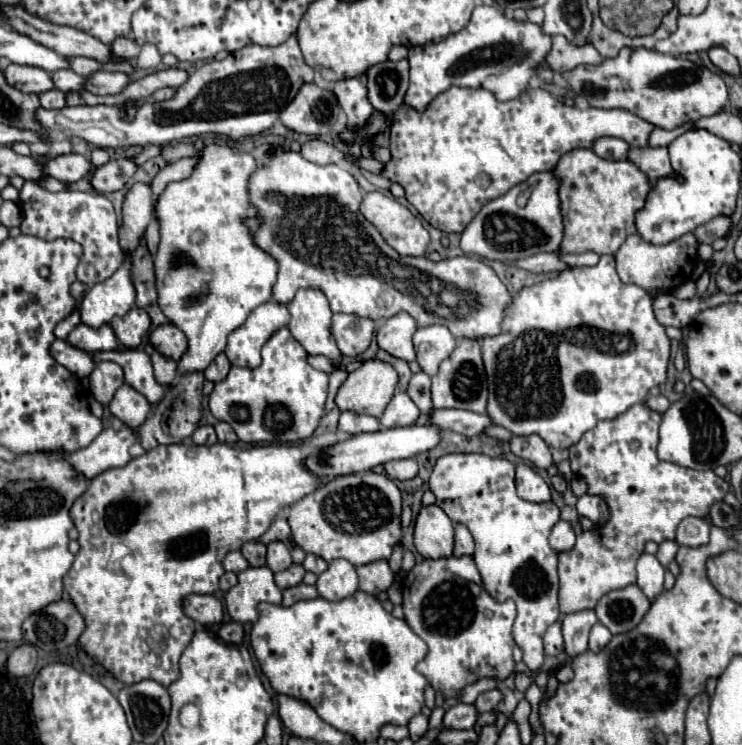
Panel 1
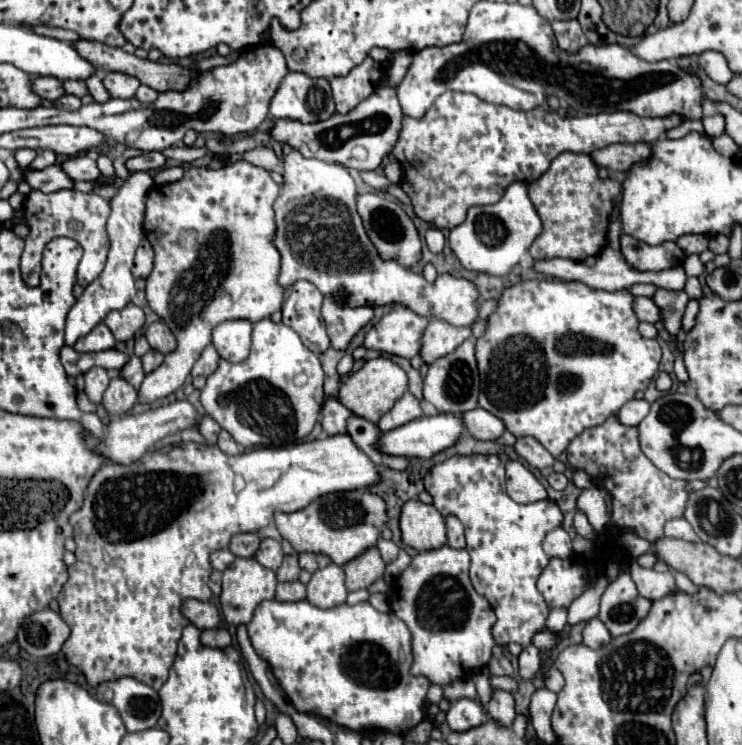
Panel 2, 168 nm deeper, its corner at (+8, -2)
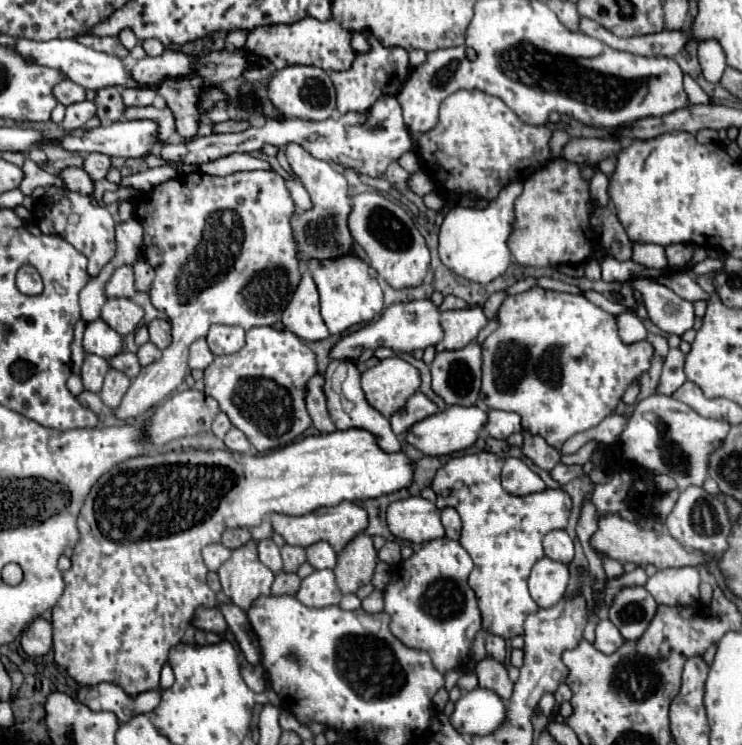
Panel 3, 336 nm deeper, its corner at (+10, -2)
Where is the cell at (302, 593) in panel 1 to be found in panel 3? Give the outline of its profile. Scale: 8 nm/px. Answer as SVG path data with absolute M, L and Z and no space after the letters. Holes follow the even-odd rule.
M278 573L272 585L272 595L296 595L300 589L300 577L296 573Z

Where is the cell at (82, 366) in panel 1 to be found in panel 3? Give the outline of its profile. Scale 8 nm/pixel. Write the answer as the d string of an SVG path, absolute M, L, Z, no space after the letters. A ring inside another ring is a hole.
M120 351L118 355L114 355L110 359L110 367L116 369L116 371L122 371L124 375L128 375L130 379L134 379L138 373L140 373L140 363L138 363L138 357L134 353L128 353L128 351Z

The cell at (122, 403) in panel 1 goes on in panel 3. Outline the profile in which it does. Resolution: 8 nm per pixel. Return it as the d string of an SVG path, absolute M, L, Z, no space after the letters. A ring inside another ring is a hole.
M110 369L106 379L104 379L102 391L100 391L100 397L102 397L104 405L110 407L110 409L118 409L118 405L120 405L128 387L130 387L130 379L124 373L120 373L116 369Z

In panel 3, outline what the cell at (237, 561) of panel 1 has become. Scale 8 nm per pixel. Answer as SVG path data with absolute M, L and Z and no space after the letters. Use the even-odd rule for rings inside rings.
M220 543L218 545L206 545L202 549L202 557L204 557L204 563L208 567L208 571L218 571L220 565L230 557L230 549L228 547L222 547Z

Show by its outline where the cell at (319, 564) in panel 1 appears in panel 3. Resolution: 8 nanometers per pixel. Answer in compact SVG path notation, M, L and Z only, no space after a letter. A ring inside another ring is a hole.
M324 541L306 547L306 559L314 569L332 569L336 565L336 557L336 551Z

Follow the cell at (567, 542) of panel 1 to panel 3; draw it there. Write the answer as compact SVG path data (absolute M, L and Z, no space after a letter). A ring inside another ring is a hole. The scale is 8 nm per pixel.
M550 531L544 537L544 553L552 561L570 563L574 559L574 543L566 531Z

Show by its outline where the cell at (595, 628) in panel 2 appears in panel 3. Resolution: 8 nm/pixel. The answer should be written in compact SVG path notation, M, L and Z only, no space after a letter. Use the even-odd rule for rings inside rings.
M602 617L596 625L596 639L594 639L594 647L602 653L614 653L620 645L624 643L620 631L612 625L612 621L608 621L606 617Z

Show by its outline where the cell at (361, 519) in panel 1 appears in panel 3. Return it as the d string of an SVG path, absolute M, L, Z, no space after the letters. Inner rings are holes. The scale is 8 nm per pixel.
M338 503L338 507L318 507L318 511L312 511L310 515L300 515L300 517L272 513L270 519L272 519L272 529L278 535L282 535L288 545L310 547L318 541L326 541L334 547L336 553L340 553L356 535L364 533L368 527L368 513L356 503Z

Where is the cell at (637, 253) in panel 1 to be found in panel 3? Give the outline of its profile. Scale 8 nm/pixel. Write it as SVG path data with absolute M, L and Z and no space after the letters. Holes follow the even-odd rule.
M634 243L632 261L640 263L644 267L654 267L654 269L668 267L668 259L666 259L664 247L662 245L654 245L654 243Z

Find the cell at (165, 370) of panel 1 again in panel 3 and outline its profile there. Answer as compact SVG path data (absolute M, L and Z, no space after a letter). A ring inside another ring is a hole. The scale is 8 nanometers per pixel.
M144 343L144 345L138 349L138 361L140 361L142 367L158 361L160 357L162 357L162 351L160 351L156 345L152 345L152 343Z

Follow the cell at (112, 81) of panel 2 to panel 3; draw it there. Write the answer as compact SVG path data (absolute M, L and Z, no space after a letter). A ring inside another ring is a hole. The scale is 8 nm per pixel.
M164 51L160 57L144 57L132 69L132 79L142 85L156 85L164 77L180 77L190 75L196 57L176 51Z

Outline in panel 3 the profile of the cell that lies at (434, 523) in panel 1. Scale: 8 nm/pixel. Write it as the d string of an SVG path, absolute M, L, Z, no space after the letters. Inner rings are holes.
M406 497L388 505L390 531L410 543L426 543L444 537L440 509L422 497Z

